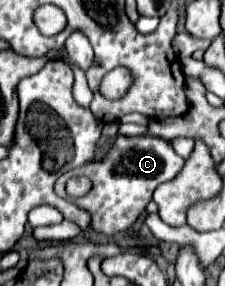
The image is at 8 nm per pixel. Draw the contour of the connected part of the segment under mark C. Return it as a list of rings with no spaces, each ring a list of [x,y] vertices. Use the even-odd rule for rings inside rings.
[[[118,135],[118,139],[114,141],[112,149],[106,153],[104,159],[90,161],[82,167],[62,175],[56,181],[54,191],[62,199],[66,199],[66,201],[74,203],[76,207],[90,213],[90,225],[88,227],[92,231],[106,235],[106,237],[112,237],[120,231],[128,231],[136,223],[136,219],[146,211],[146,205],[152,201],[154,189],[160,183],[174,179],[182,167],[184,167],[184,159],[174,153],[174,149],[168,141],[154,137],[154,135],[140,135],[140,137]],[[72,175],[84,175],[84,177],[92,179],[94,187],[86,197],[74,199],[74,197],[66,195],[64,183]]]

